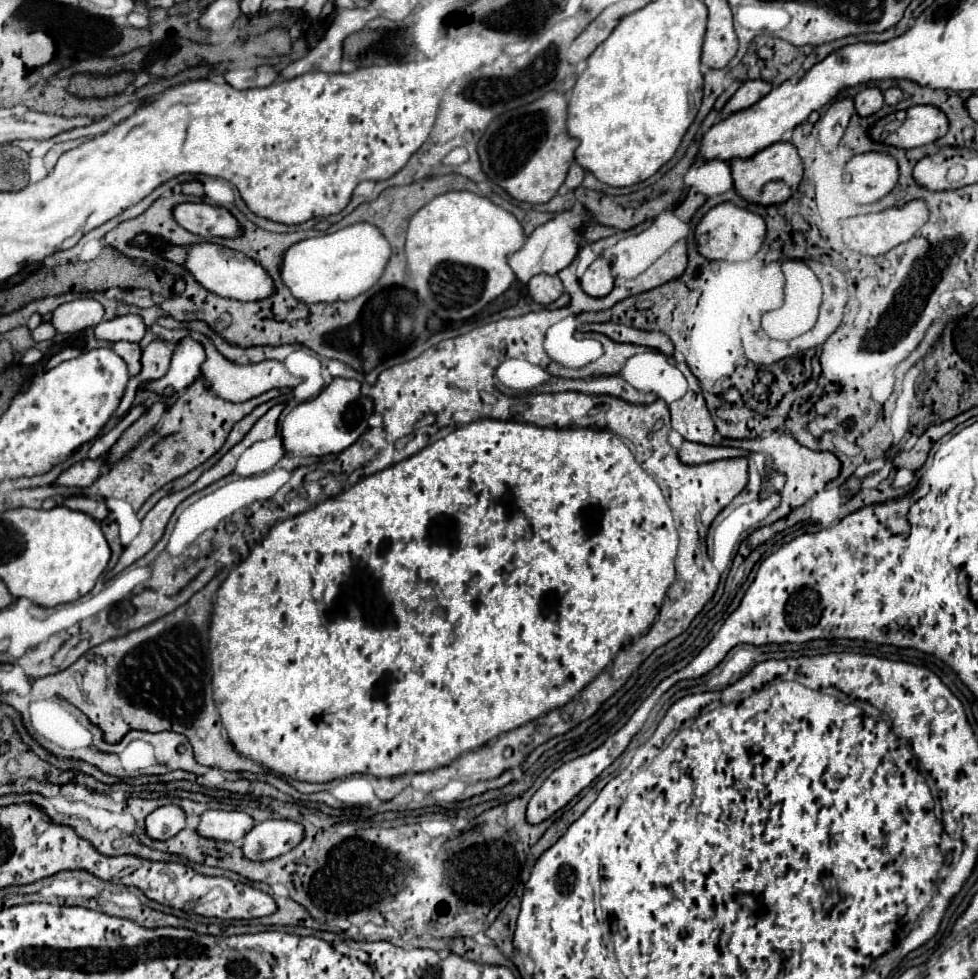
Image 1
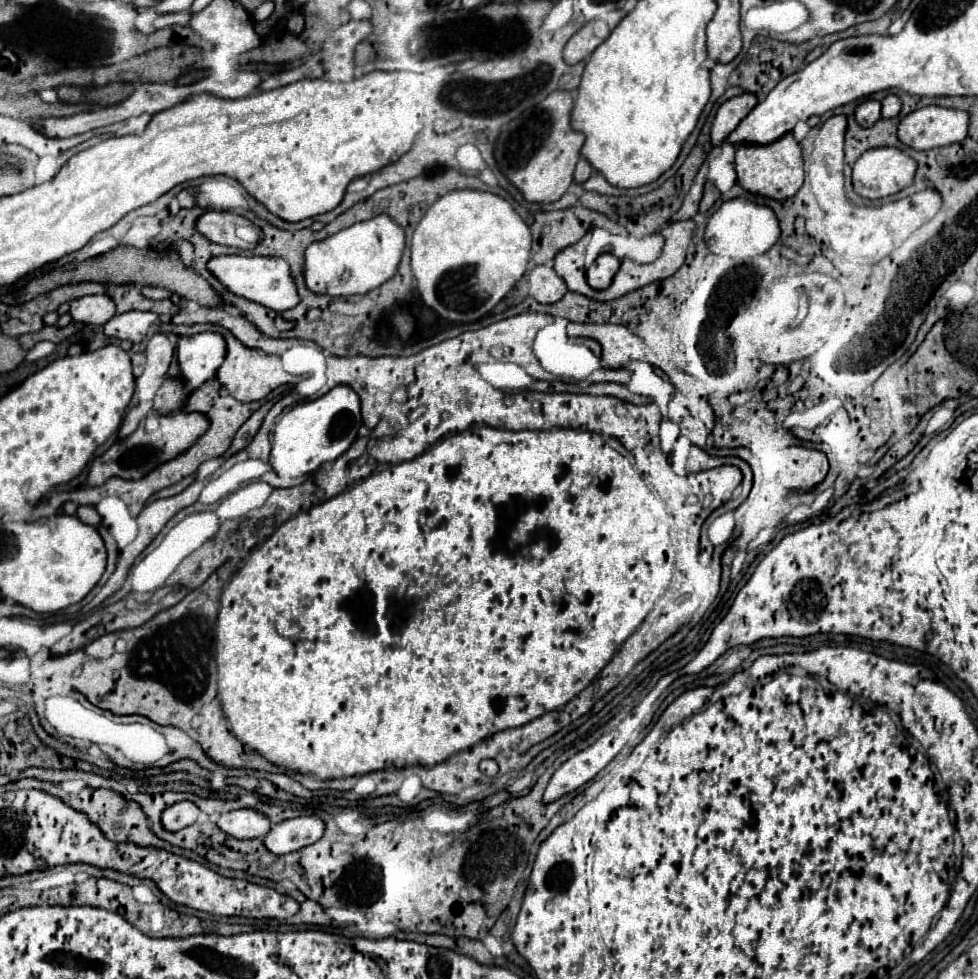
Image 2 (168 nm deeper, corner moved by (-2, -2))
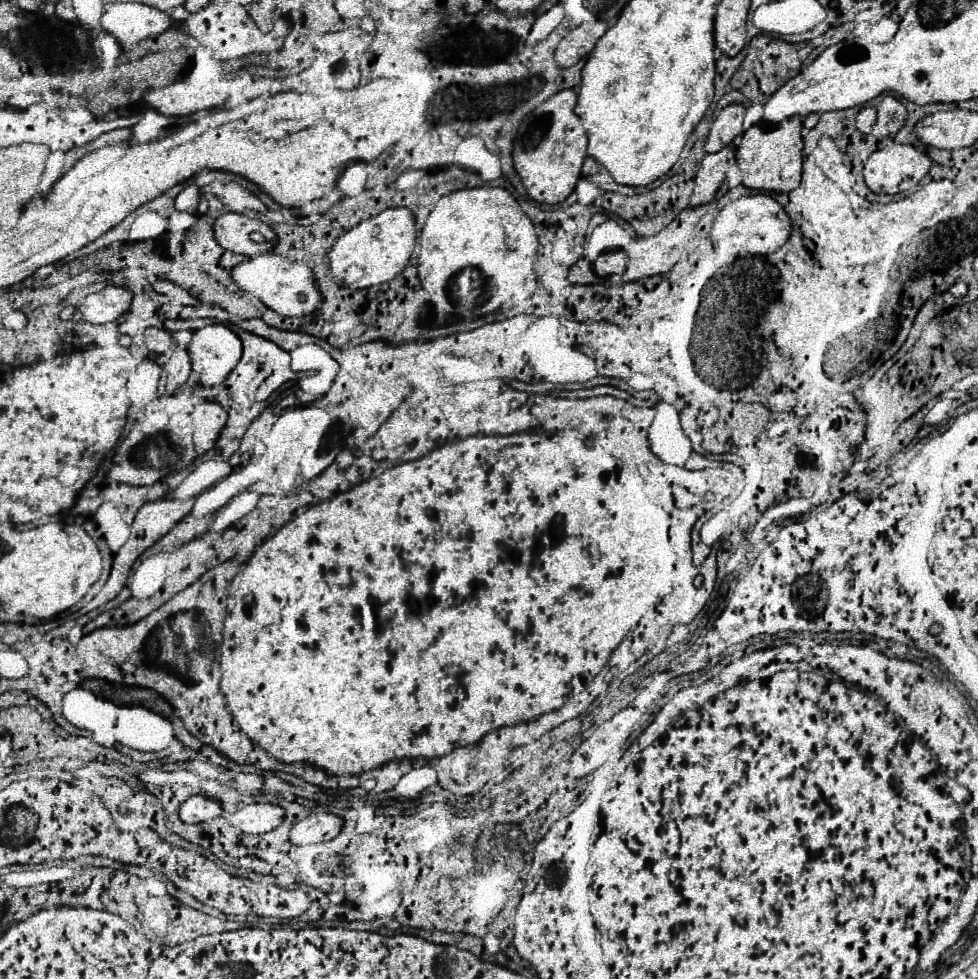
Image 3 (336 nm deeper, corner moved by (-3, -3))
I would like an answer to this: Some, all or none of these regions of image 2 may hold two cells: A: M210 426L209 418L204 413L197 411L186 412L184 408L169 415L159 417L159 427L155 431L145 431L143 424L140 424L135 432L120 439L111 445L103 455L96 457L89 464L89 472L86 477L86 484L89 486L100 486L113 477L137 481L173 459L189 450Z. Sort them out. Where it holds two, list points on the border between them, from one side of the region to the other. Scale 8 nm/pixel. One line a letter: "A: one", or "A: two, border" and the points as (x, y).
A: one

